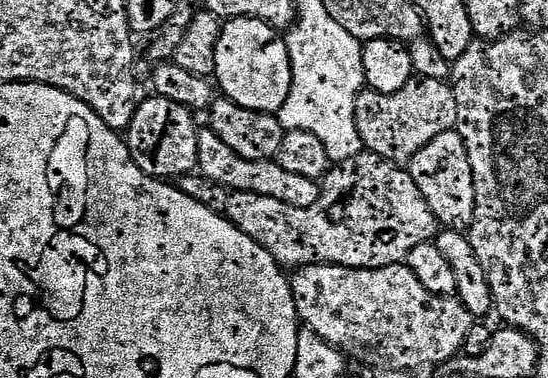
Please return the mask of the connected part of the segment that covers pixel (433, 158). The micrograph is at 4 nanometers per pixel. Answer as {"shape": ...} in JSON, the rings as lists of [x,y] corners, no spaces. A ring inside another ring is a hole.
{"shape":[[[456,131],[435,135],[424,147],[408,158],[407,170],[427,207],[442,226],[461,227],[472,218],[475,203],[473,172],[467,147]]]}

